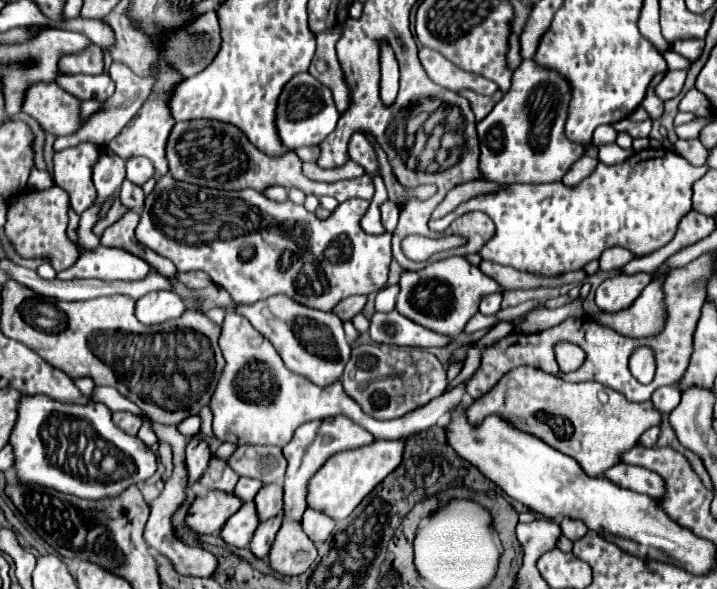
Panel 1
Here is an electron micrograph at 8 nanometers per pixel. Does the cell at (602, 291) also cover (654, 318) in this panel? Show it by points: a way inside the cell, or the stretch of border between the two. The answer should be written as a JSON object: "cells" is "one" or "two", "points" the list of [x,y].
{"cells":"two","points":[[600,310],[615,313],[620,312],[622,309],[627,309],[640,296],[642,289],[648,283],[651,283],[652,279]]}

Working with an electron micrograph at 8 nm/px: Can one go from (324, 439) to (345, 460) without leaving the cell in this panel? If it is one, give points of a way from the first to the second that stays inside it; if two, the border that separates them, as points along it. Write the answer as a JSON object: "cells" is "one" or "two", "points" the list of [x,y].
{"cells":"two","points":[[307,508],[307,484],[315,476],[316,471],[329,458],[332,458],[332,455],[336,455],[340,451],[365,447],[372,444],[375,440]]}

